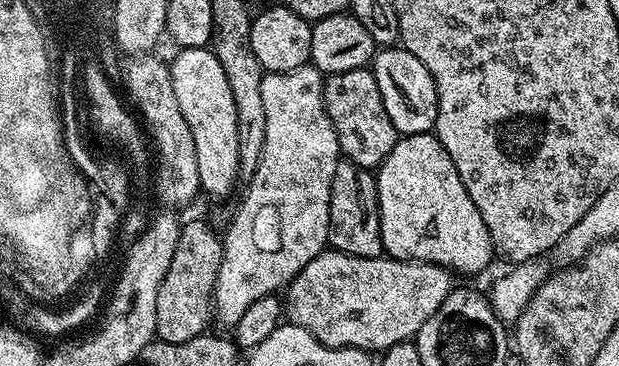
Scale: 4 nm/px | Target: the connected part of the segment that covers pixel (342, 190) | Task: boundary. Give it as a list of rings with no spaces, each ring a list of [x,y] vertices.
[[[348,161],[335,165],[329,202],[329,243],[332,250],[364,259],[375,259],[382,254],[377,180],[370,168],[357,167]]]

